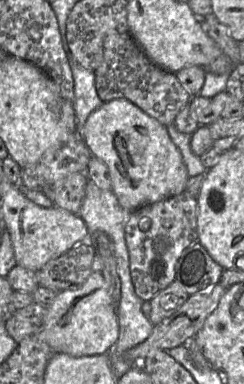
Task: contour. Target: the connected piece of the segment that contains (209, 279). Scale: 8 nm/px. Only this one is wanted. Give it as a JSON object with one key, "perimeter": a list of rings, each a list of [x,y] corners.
{"perimeter":[[[196,241],[179,257],[175,267],[175,281],[178,281],[189,295],[193,295],[218,284],[223,271],[207,250]]]}

